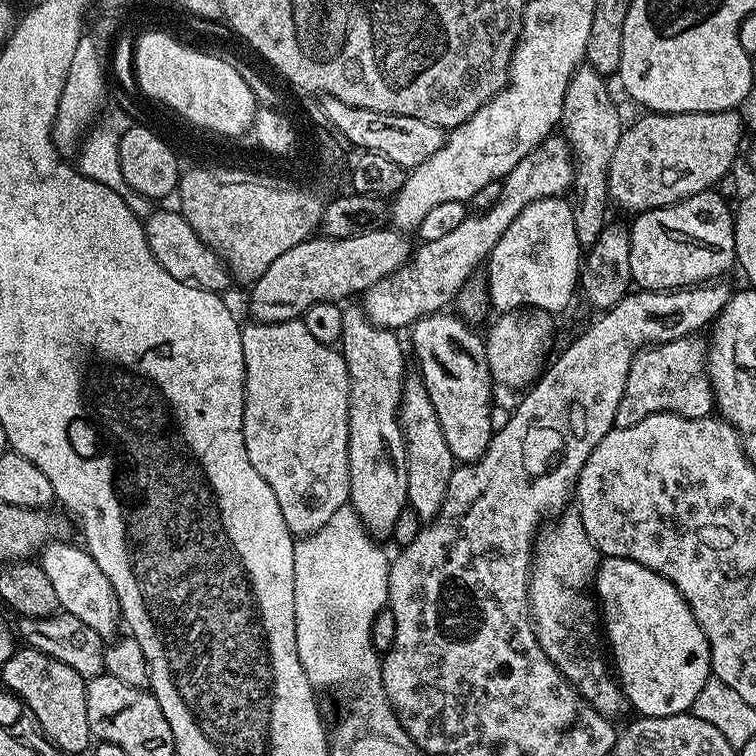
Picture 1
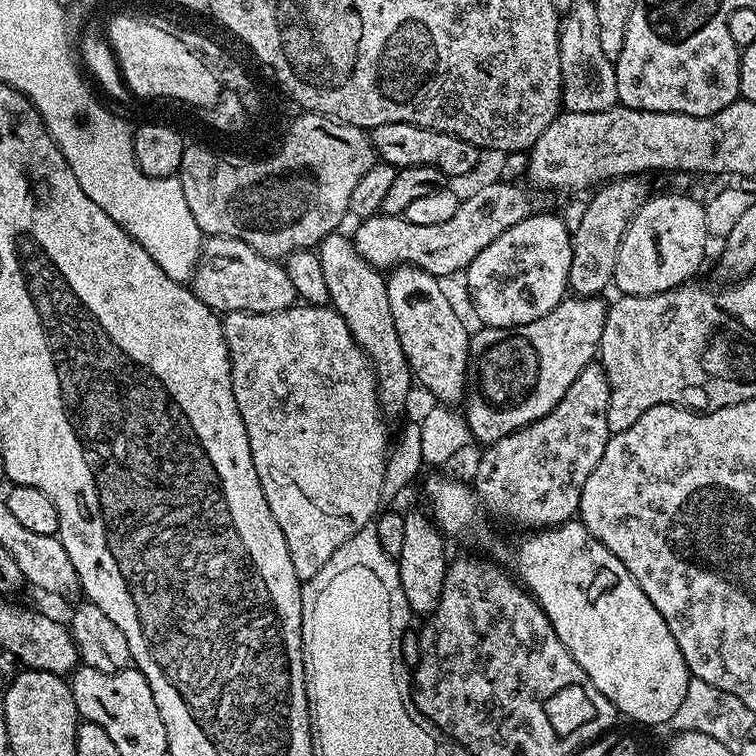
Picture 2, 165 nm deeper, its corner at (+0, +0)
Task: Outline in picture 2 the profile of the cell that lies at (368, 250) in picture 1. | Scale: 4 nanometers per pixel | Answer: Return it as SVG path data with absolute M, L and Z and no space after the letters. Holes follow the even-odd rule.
M467 195L449 221L437 226L419 226L401 216L375 214L365 217L352 241L355 250L372 268L386 272L401 266L413 266L437 278L463 271L474 257L503 233L502 224L478 222L478 209L472 210L475 195Z

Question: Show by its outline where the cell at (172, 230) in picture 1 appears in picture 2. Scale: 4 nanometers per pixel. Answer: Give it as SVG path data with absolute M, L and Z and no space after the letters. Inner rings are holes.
M208 236L203 241L191 280L193 295L218 314L281 312L293 307L298 300L287 272L275 259L259 256L250 246L246 246L246 242L229 236Z

